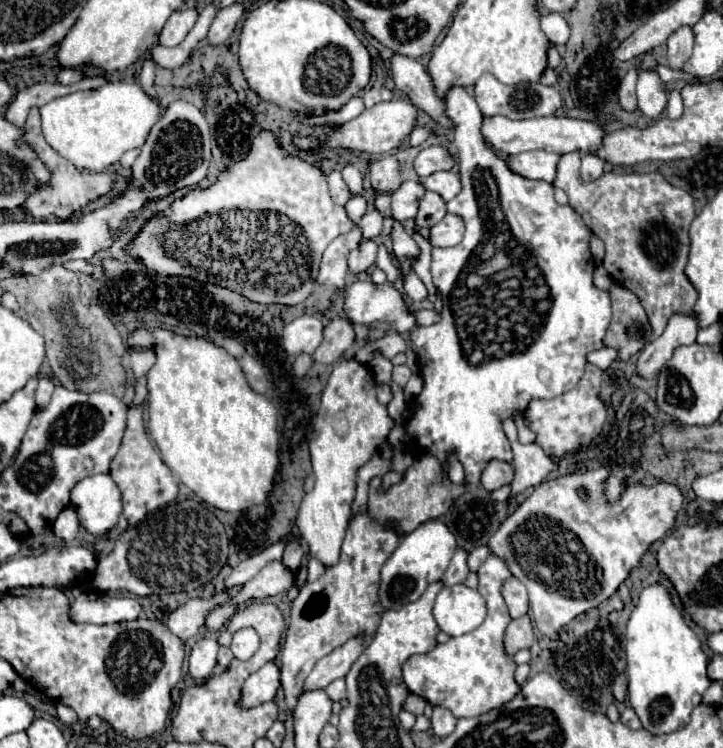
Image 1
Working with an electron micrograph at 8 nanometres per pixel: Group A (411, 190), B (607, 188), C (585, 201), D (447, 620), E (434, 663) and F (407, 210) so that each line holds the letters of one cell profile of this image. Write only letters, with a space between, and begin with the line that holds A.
A F
B C
D
E

